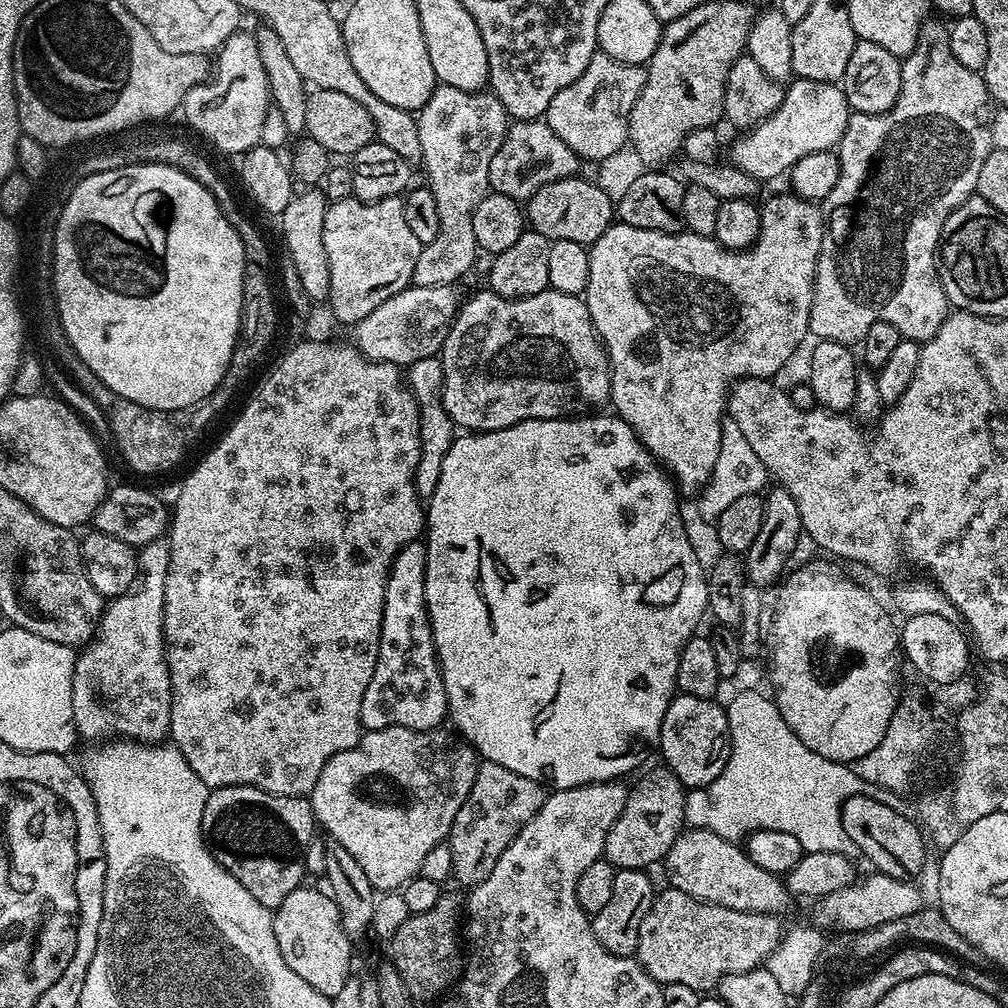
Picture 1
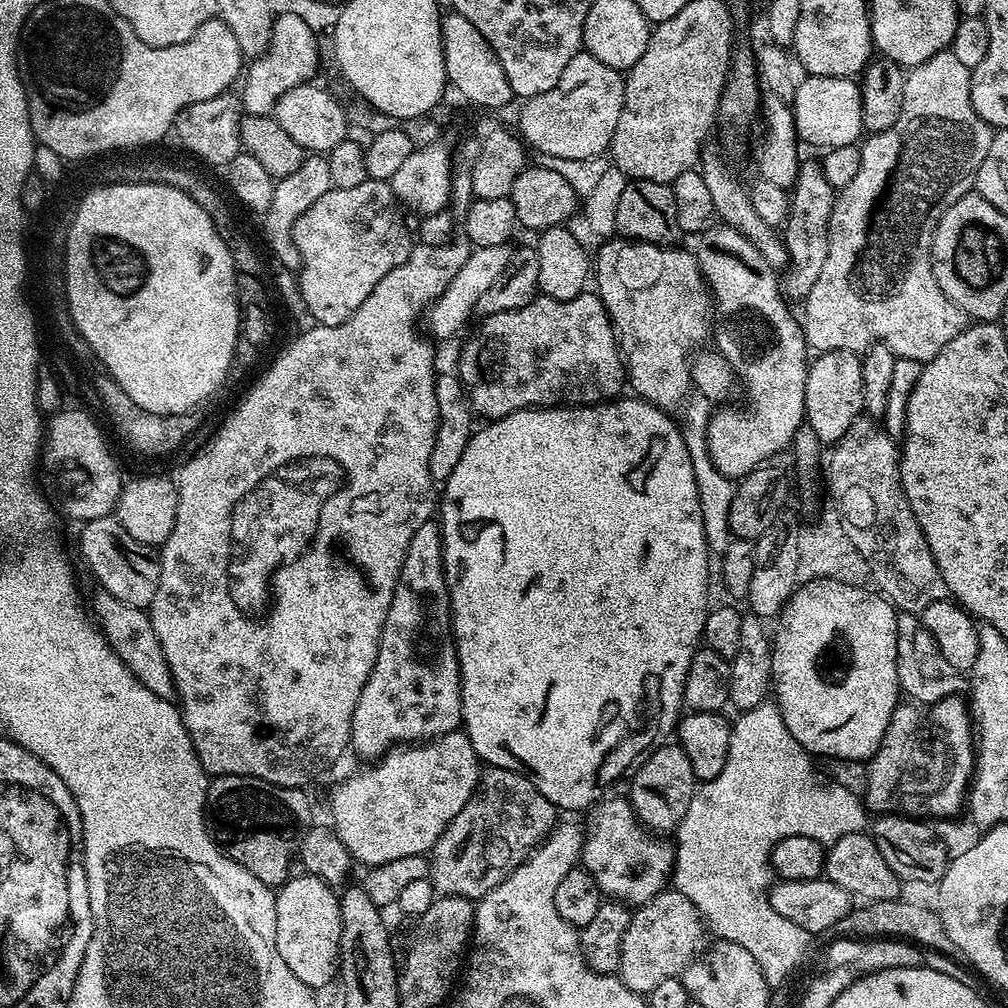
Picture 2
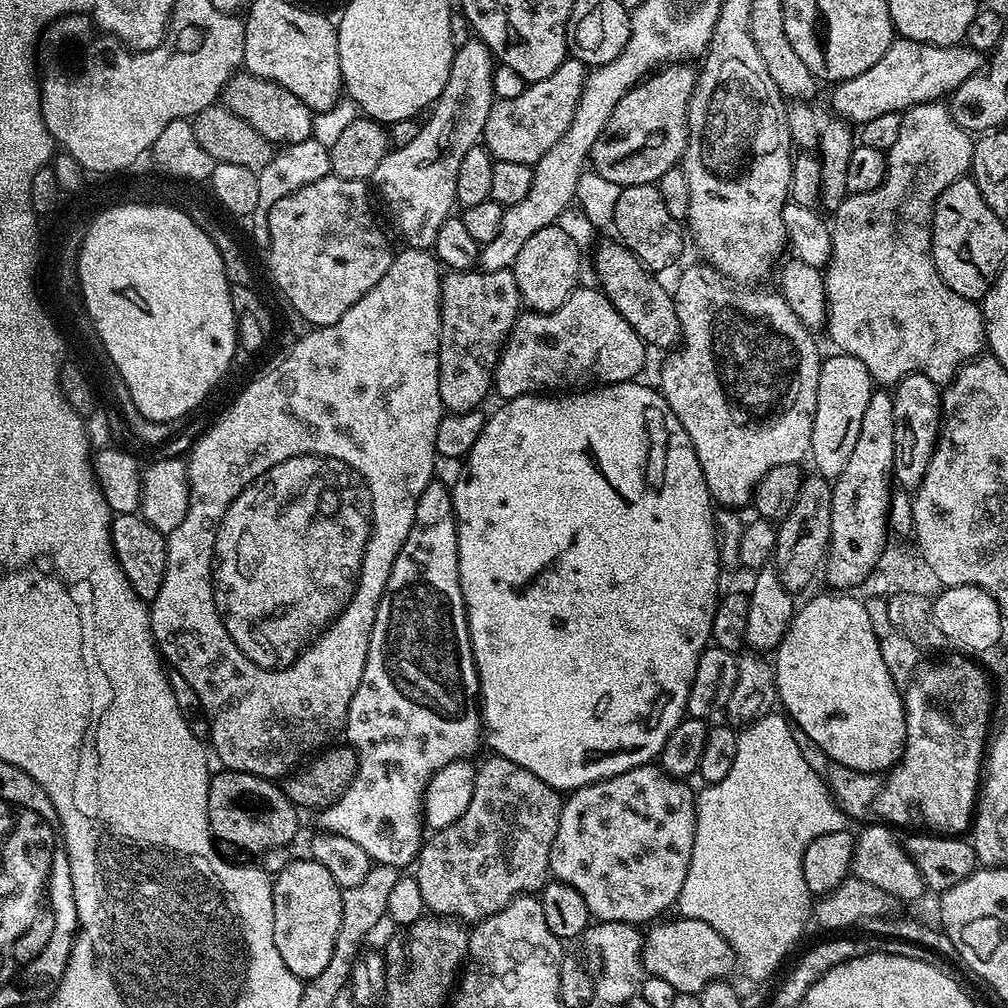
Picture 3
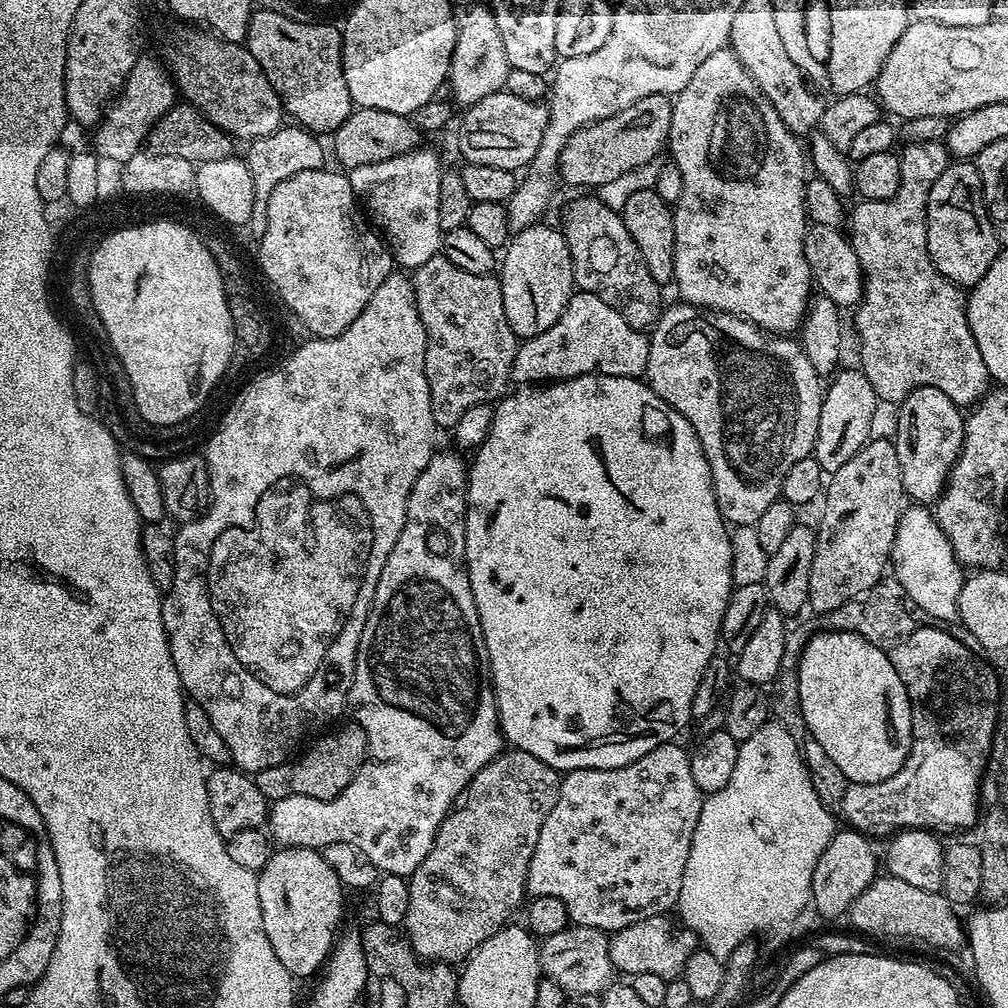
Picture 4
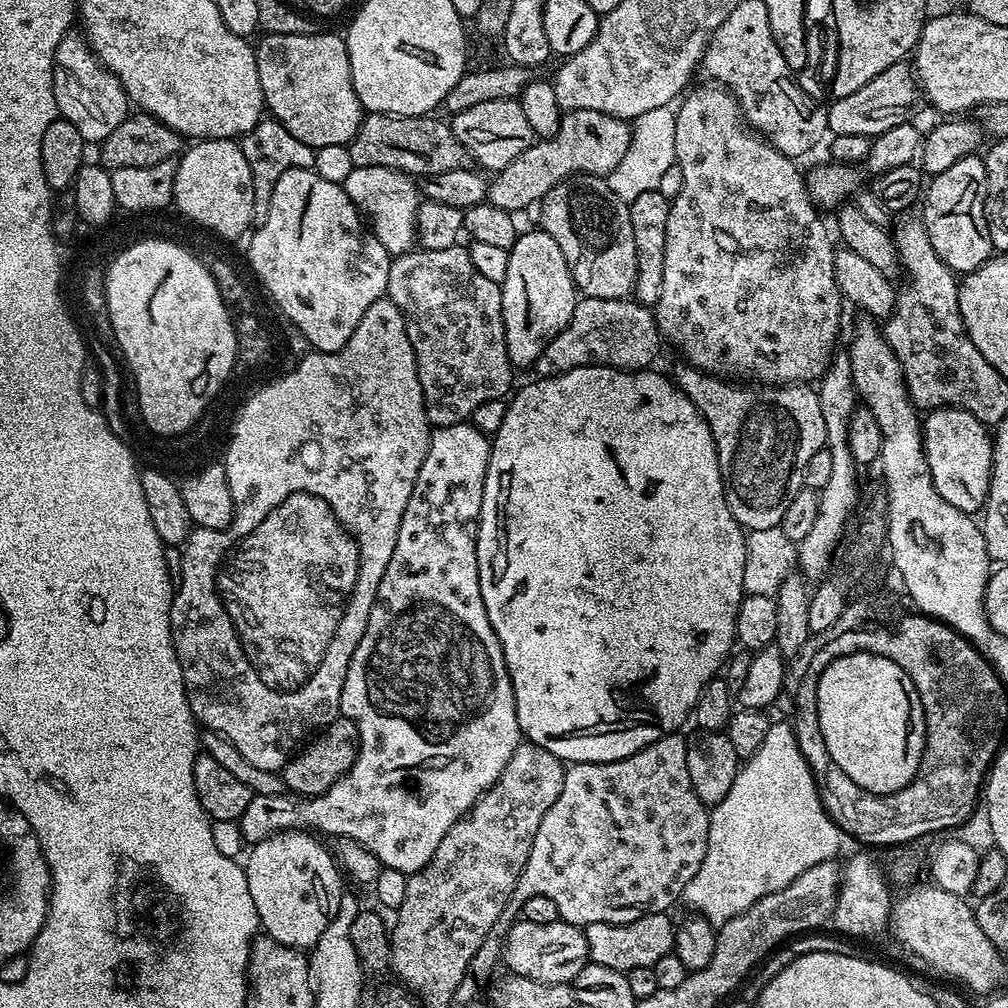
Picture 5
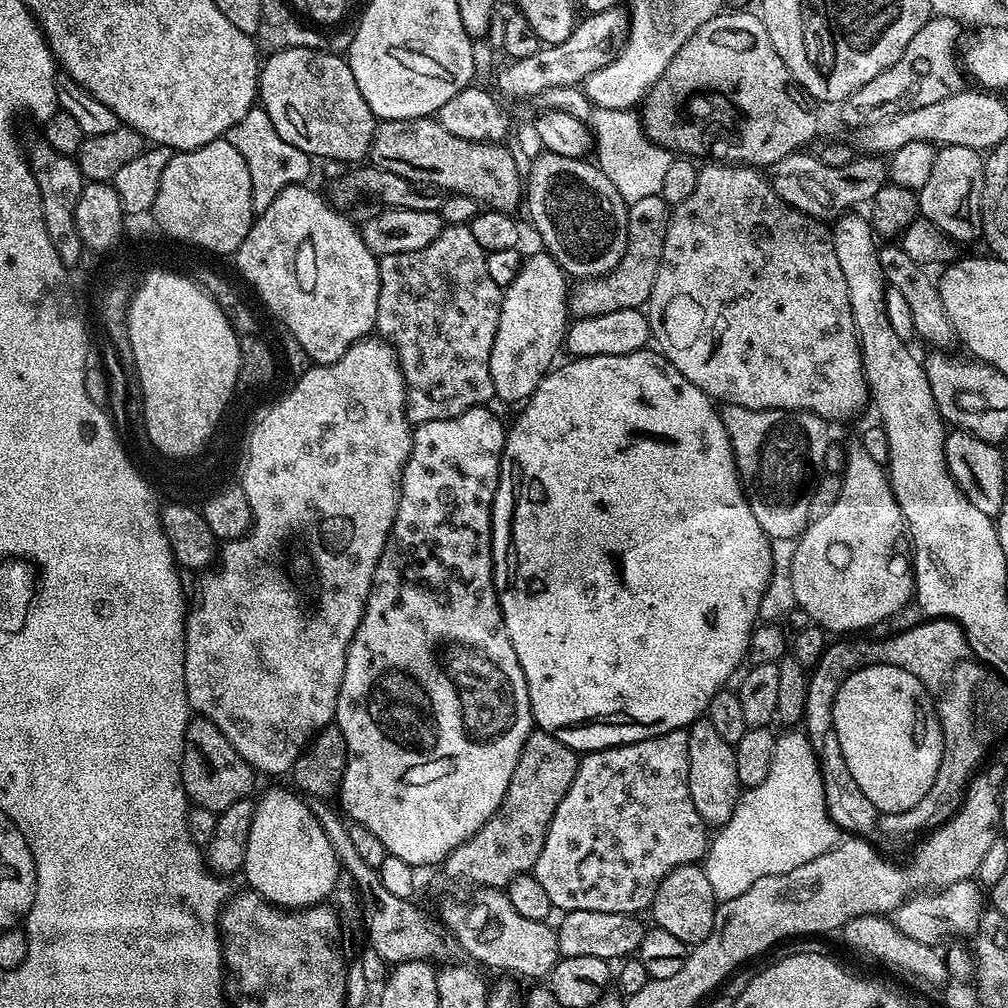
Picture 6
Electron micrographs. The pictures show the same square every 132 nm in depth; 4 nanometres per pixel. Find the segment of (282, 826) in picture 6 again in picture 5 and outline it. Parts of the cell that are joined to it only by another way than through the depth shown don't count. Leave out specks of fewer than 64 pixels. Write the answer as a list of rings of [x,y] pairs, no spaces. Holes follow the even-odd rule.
[[[304,830],[279,832],[267,836],[265,840],[259,840],[257,844],[251,845],[247,853],[248,864],[243,865],[246,882],[250,886],[250,898],[254,898],[254,910],[258,914],[263,931],[268,931],[265,933],[271,939],[293,950],[311,950],[314,947],[318,938],[322,938],[322,930],[326,930],[326,926],[332,921],[332,915],[338,910],[342,895],[341,869],[333,853],[329,849],[327,852],[315,838],[317,839],[315,835]]]

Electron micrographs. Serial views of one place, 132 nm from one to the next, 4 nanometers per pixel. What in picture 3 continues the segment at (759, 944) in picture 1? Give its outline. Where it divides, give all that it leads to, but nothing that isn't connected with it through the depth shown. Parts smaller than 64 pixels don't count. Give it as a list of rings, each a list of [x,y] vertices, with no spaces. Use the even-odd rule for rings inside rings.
[[[622,922],[589,923],[582,937],[584,943],[583,959],[594,973],[596,981],[595,999],[604,1004],[623,1006],[630,997],[637,995],[646,979],[644,971],[644,936],[635,924]]]

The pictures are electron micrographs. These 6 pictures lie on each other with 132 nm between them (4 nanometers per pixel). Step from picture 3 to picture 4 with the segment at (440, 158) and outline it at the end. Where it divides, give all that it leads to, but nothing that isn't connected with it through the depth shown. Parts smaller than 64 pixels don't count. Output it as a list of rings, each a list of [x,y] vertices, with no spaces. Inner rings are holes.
[[[485,3],[474,5],[465,16],[461,17],[452,64],[449,68],[449,85],[452,84],[451,95],[457,105],[472,107],[494,92],[501,91],[506,85],[511,72],[511,64],[503,45],[502,33],[491,8]],[[426,148],[395,156],[386,162],[367,163],[349,169],[351,188],[357,199],[368,208],[373,220],[382,228],[385,243],[393,261],[415,270],[436,256],[442,246],[442,229],[438,222],[438,202],[441,201],[443,166],[439,158]]]

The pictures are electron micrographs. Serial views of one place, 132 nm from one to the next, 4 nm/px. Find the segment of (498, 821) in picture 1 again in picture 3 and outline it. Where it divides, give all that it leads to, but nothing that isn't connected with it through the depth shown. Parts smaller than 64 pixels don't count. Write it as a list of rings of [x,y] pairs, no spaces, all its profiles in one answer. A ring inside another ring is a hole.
[[[495,754],[489,755],[489,757],[489,760],[484,765],[481,763],[477,767],[474,794],[470,798],[470,806],[466,806],[466,814],[462,814],[462,818],[458,818],[458,822],[450,822],[450,826],[435,829],[421,843],[420,855],[414,861],[415,868],[417,867],[416,869],[414,868],[414,875],[419,888],[422,890],[422,902],[424,903],[425,909],[429,913],[455,918],[461,922],[469,922],[468,920],[472,920],[471,922],[479,922],[487,918],[490,914],[494,914],[498,910],[505,908],[515,896],[539,893],[540,889],[550,879],[548,870],[550,850],[554,842],[554,834],[558,834],[558,818],[560,817],[560,805],[562,803],[561,793],[550,786],[546,786],[546,782],[542,782],[542,778],[538,778],[538,774],[530,774],[530,770],[526,770],[522,766],[510,762],[506,757]]]

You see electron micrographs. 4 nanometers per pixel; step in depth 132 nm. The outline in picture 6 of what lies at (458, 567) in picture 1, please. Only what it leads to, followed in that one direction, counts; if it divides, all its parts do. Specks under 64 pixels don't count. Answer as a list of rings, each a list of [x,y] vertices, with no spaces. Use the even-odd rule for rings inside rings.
[[[641,350],[624,354],[598,354],[597,356],[577,356],[569,359],[569,364],[553,367],[540,379],[540,385],[531,396],[523,401],[520,417],[507,429],[504,437],[504,453],[500,459],[500,481],[496,487],[496,497],[492,503],[492,581],[496,584],[496,597],[502,610],[502,618],[506,630],[510,634],[510,642],[514,646],[514,654],[518,654],[518,666],[522,666],[522,674],[526,678],[528,697],[532,707],[532,719],[535,727],[541,732],[549,732],[558,742],[570,746],[577,754],[597,752],[603,748],[617,748],[619,744],[629,744],[645,740],[651,736],[661,736],[672,732],[675,728],[687,729],[688,725],[701,719],[708,711],[710,698],[725,687],[724,684],[732,676],[732,671],[740,664],[740,659],[748,656],[748,643],[752,637],[752,629],[758,623],[762,594],[768,585],[772,573],[772,546],[770,538],[758,526],[758,518],[744,497],[740,486],[740,476],[736,473],[736,455],[732,452],[732,443],[726,434],[726,426],[722,422],[717,405],[711,396],[706,395],[694,382],[687,380],[677,368],[659,351]]]

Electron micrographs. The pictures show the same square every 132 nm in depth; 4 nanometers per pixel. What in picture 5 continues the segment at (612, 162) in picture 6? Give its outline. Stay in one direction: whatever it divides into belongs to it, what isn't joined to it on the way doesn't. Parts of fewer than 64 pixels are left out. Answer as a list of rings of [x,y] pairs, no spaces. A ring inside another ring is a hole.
[[[670,106],[655,107],[646,114],[637,116],[632,122],[632,140],[615,170],[607,176],[608,185],[620,198],[631,204],[639,195],[655,192],[666,171],[676,161],[674,130],[675,109]]]

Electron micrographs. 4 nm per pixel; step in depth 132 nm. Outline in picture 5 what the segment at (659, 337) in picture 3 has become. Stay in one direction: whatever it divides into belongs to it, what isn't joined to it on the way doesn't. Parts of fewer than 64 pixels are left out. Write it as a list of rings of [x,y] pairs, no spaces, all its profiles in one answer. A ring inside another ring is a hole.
[[[569,176],[544,196],[538,211],[544,223],[541,224],[542,230],[558,242],[558,250],[562,250],[562,258],[566,258],[572,280],[585,297],[623,300],[633,295],[636,287],[636,243],[630,204],[610,188],[605,177]]]

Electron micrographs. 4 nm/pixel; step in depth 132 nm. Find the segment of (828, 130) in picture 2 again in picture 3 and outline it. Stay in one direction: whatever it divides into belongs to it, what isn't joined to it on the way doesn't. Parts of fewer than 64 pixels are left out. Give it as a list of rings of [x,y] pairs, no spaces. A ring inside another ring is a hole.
[[[903,38],[893,39],[892,44],[870,66],[849,80],[839,81],[832,92],[832,108],[841,120],[859,126],[878,118],[878,114],[903,113],[915,104],[930,104],[956,91],[966,78],[976,75],[982,64],[981,53],[967,46],[943,48]],[[980,64],[980,65],[979,65]],[[945,95],[945,96],[944,96]]]

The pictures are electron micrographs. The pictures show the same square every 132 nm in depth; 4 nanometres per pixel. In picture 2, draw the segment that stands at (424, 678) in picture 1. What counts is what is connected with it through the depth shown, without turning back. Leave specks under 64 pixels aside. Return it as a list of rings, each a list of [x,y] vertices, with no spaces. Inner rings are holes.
[[[430,519],[418,526],[414,538],[410,538],[408,553],[386,614],[374,670],[354,706],[350,748],[364,759],[361,761],[375,762],[391,748],[457,731],[461,724],[460,663],[452,640],[452,601],[444,581],[444,538],[440,535],[439,523]]]

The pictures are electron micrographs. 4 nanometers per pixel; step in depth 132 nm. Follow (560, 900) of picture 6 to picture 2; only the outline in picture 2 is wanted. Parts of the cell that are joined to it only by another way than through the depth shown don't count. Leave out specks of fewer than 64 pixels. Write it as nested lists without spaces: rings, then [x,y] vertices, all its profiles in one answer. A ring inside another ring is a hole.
[[[623,795],[610,796],[591,809],[592,825],[587,825],[584,833],[579,863],[592,875],[594,882],[598,882],[605,897],[639,906],[669,887],[676,849],[671,839],[641,825],[632,810],[631,800]]]

